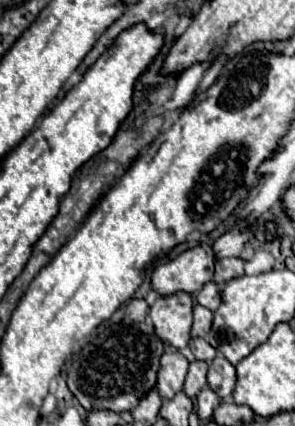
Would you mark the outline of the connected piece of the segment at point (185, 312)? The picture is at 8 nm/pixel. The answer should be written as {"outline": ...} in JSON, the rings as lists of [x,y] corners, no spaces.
{"outline":[[[175,292],[161,296],[151,306],[151,320],[157,336],[163,342],[171,342],[177,350],[185,348],[191,340],[193,324],[193,296],[187,292]]]}

